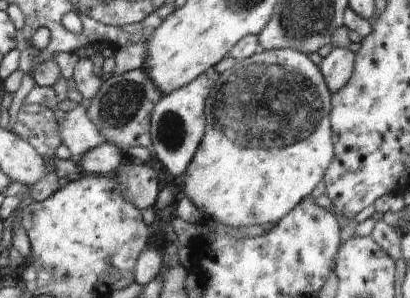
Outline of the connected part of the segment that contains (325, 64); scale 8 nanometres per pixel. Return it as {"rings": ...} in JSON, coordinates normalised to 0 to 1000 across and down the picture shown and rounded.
{"rings":[[[810,161],[810,171],[785,195],[778,235],[807,319],[849,279],[863,215],[866,178],[851,161]]]}

